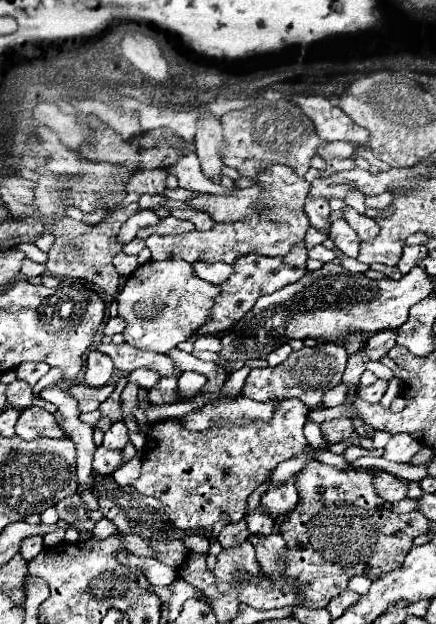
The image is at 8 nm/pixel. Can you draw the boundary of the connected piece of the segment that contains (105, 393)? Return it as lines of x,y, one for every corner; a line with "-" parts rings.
73,383
69,387
65,387
65,391
77,399
79,403
79,411
81,413
89,413
89,411
95,411
111,393
113,393
115,385
109,383
101,389
89,389
89,385
83,385
83,383

